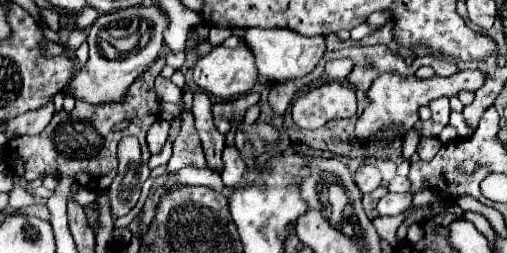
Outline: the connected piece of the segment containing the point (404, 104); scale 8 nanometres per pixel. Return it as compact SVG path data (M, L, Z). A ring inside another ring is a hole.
M465 69L465 71L457 71L455 75L451 77L441 77L441 75L433 75L431 79L417 79L415 75L411 77L399 77L399 75L393 75L393 73L383 73L379 75L371 89L369 89L369 99L371 99L371 105L363 111L359 121L357 121L357 137L361 141L367 141L369 137L377 135L385 125L389 123L395 123L395 125L403 125L401 127L401 133L407 133L417 121L419 121L419 115L417 115L417 109L421 105L429 105L431 99L437 99L437 97L451 97L451 95L457 95L461 89L471 89L471 91L477 91L485 85L485 79L487 79L487 73L479 71L479 69Z

